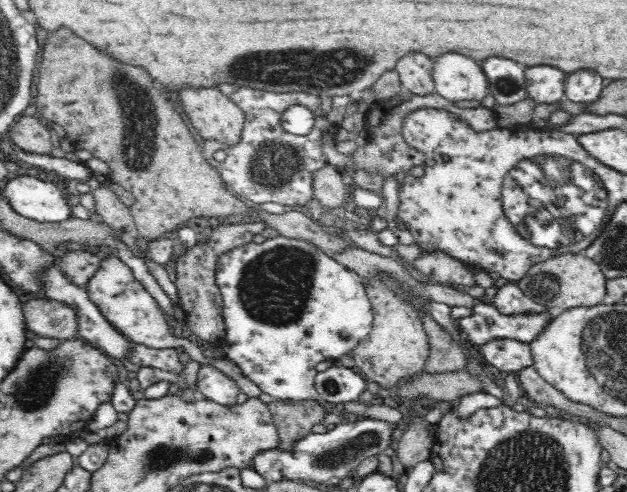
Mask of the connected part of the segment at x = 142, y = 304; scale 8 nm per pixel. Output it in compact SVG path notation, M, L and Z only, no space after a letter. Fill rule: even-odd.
M113 252L105 254L101 258L101 264L94 277L85 285L89 298L99 307L104 318L119 334L123 334L137 345L147 346L153 350L163 350L167 348L182 348L193 361L201 365L212 365L221 370L228 378L237 384L239 392L245 394L248 398L258 398L262 393L260 388L251 382L241 369L230 359L218 361L203 356L203 346L192 343L190 340L180 335L172 335L170 327L165 319L165 314L159 306L155 297L141 284L141 281L135 278L133 271Z

